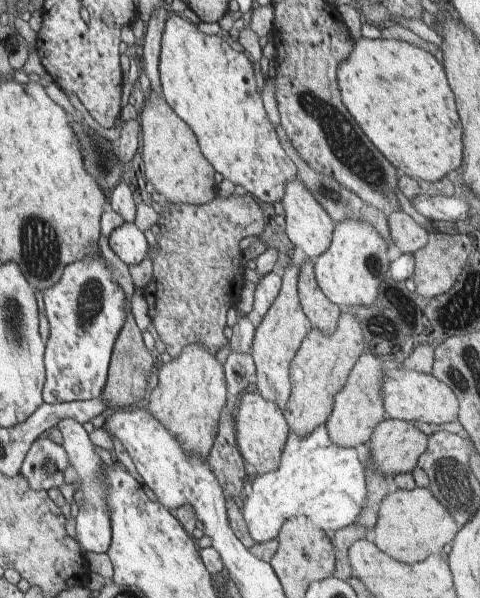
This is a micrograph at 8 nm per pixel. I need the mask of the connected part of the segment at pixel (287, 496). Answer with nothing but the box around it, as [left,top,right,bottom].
[242,425,367,544]

